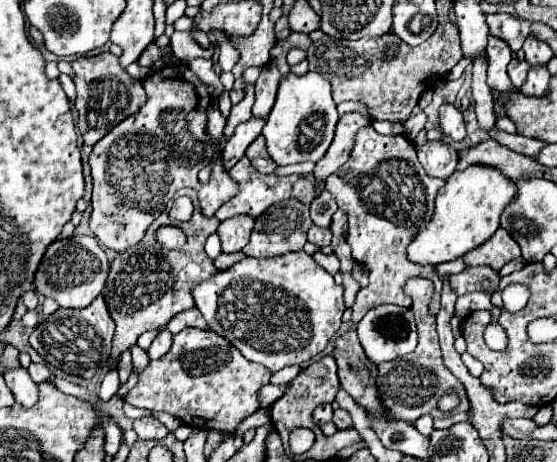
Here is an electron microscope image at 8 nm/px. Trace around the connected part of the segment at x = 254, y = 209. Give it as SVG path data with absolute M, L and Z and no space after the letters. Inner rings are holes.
M242 157L232 169L230 177L240 183L240 193L230 199L230 203L224 203L222 209L216 211L216 217L220 221L236 217L236 215L248 215L258 217L262 211L266 211L270 205L288 199L292 191L292 183L300 179L300 175L290 177L276 177L276 175L264 175L258 173L248 157Z

